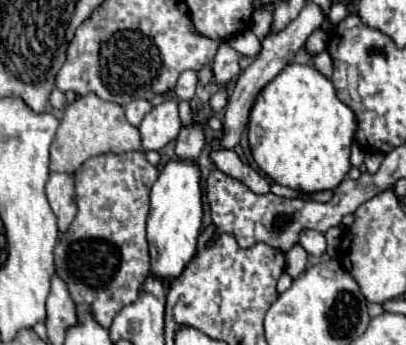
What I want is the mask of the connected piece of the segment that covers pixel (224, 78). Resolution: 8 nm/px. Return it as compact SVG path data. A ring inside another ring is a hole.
M227 42L221 44L213 62L213 76L219 86L225 86L239 76L239 58L241 54L235 52Z

